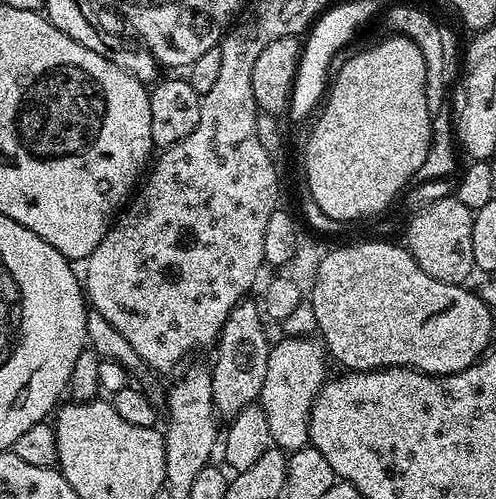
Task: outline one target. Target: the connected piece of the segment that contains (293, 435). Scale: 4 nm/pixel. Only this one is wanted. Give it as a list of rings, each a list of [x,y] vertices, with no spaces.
[[[286,336],[281,342],[270,346],[267,359],[267,372],[263,379],[263,388],[260,389],[258,402],[267,416],[267,425],[271,432],[271,441],[281,450],[292,453],[308,444],[309,417],[315,397],[327,381],[327,360],[322,344],[314,338],[304,336]]]

